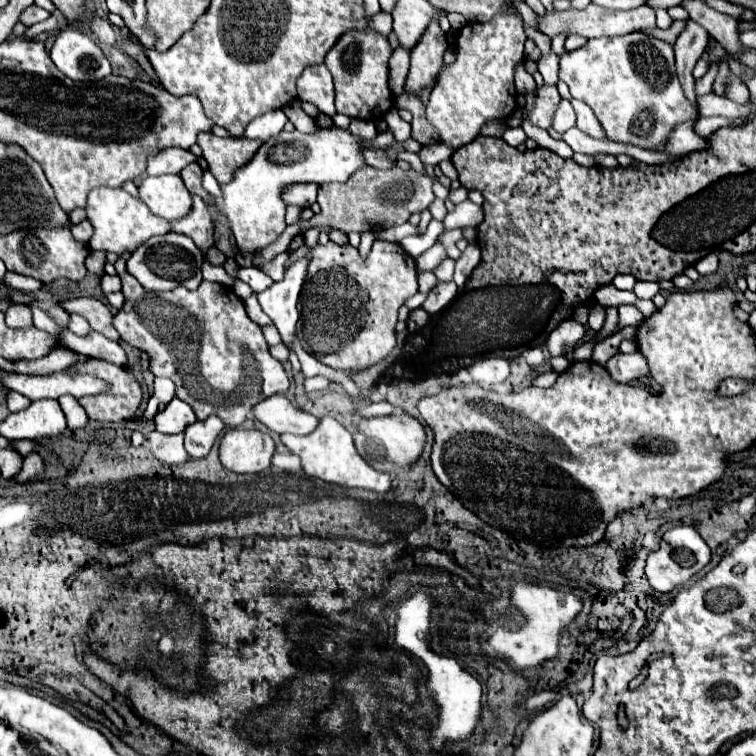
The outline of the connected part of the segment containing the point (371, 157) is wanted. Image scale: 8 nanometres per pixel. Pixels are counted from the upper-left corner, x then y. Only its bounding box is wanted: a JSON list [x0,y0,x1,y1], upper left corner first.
[366,149,396,169]

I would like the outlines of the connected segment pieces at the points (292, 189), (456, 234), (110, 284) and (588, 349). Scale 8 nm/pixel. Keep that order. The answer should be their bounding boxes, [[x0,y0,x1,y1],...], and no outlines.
[[282,183,318,207],[438,229,461,257],[102,275,120,295],[573,340,597,361]]

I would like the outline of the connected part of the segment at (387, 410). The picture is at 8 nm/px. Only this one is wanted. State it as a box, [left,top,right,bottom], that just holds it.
[360,403,396,417]

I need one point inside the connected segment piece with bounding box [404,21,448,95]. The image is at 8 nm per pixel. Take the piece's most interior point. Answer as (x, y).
(426, 61)

